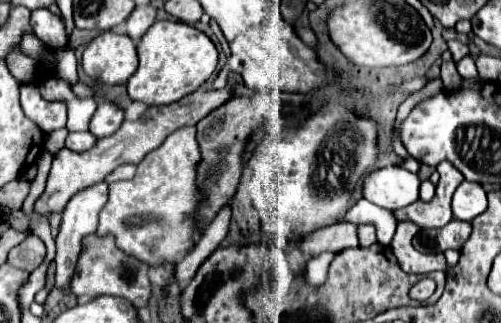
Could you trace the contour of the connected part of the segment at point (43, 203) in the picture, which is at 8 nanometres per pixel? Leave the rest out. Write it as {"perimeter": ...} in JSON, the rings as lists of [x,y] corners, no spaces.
{"perimeter":[[[202,87],[194,93],[190,93],[188,97],[172,103],[172,105],[162,105],[162,107],[148,107],[146,113],[136,119],[136,121],[124,121],[122,127],[104,137],[98,139],[96,145],[90,151],[84,153],[76,153],[70,149],[62,149],[54,155],[52,161],[52,171],[48,177],[48,185],[44,195],[36,201],[36,211],[42,215],[50,215],[54,211],[62,211],[68,203],[68,199],[72,195],[76,195],[82,189],[92,187],[98,181],[104,181],[104,177],[108,173],[112,173],[116,167],[124,165],[124,163],[140,163],[142,157],[146,157],[146,153],[154,151],[156,147],[162,145],[162,141],[174,133],[180,127],[186,125],[196,125],[200,119],[204,119],[208,113],[212,113],[214,109],[218,109],[220,105],[220,93],[216,91],[204,91]]]}

